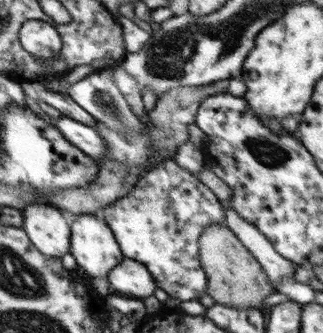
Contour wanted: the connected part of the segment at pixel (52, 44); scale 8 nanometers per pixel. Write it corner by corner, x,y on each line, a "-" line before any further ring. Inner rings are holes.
27,20
20,28
20,43
33,56
50,60
62,51
59,31
43,20

